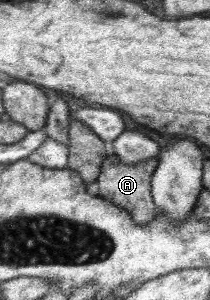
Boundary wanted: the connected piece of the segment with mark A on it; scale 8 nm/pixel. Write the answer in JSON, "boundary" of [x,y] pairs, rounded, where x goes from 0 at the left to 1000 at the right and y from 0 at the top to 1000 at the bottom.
{"boundary":[[[543,510],[505,520],[481,553],[476,583],[457,597],[476,657],[495,657],[495,663],[533,670],[533,680],[590,693],[629,717],[629,730],[667,750],[729,737],[748,717],[748,693],[719,650],[714,597],[724,597],[724,577],[752,557],[752,543],[752,523],[724,523],[610,550]]]}

